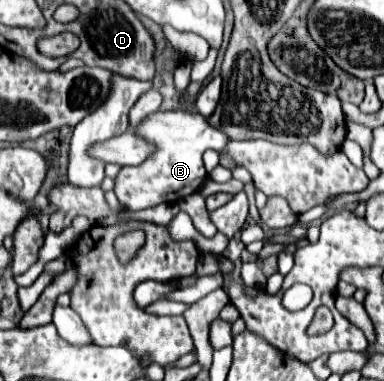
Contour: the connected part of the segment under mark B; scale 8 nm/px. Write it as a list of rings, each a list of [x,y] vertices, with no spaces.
[[[156,111],[144,117],[136,127],[134,133],[148,143],[154,145],[154,153],[136,167],[122,167],[118,177],[114,179],[114,193],[118,201],[130,209],[148,209],[160,203],[176,203],[192,193],[196,193],[207,178],[207,172],[202,163],[202,155],[206,149],[222,149],[228,143],[228,137],[214,127],[208,127],[206,119],[200,113],[190,111]]]

